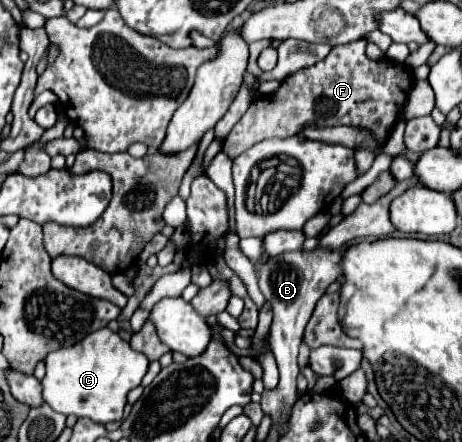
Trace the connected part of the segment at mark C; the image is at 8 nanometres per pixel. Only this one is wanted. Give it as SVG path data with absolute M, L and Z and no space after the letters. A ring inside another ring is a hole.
M101 328L71 348L53 350L47 354L45 366L47 372L41 380L43 400L55 412L75 414L107 424L111 420L123 418L127 394L131 388L139 386L147 372L149 360L141 352L135 352L127 342L123 342L119 334L111 332L109 328Z

